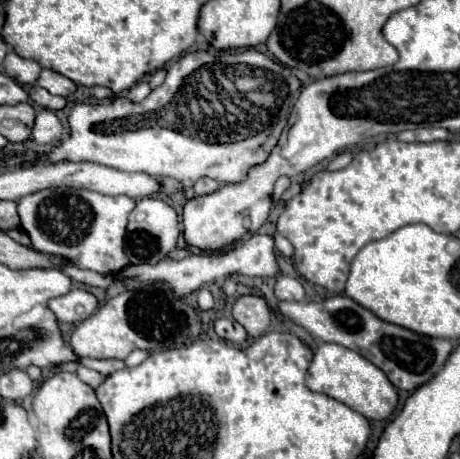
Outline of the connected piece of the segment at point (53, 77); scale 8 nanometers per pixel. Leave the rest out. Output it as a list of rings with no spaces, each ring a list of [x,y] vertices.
[[[46,68],[42,70],[42,74],[38,78],[38,84],[42,88],[46,88],[48,92],[58,94],[58,96],[70,96],[76,90],[76,84],[70,78],[62,76],[62,74],[54,72],[54,70],[46,70]]]

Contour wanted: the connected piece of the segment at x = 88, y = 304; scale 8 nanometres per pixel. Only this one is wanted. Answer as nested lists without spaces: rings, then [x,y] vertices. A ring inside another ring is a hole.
[[[72,288],[68,294],[48,300],[48,308],[56,314],[60,322],[80,324],[98,308],[98,300],[86,290]]]

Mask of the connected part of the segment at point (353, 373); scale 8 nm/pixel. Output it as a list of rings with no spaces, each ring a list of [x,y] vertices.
[[[322,342],[314,348],[314,358],[306,374],[306,386],[314,392],[322,392],[350,406],[368,420],[386,420],[398,402],[398,392],[392,386],[392,382],[384,376],[384,372],[366,358],[362,358],[358,352],[352,352],[340,344]]]

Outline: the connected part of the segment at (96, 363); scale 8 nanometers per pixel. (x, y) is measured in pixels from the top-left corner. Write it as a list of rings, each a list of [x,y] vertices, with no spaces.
[[[82,358],[80,364],[84,364],[86,368],[96,370],[96,372],[100,372],[104,376],[108,376],[108,374],[124,368],[124,362],[122,360],[92,360],[92,358]]]

